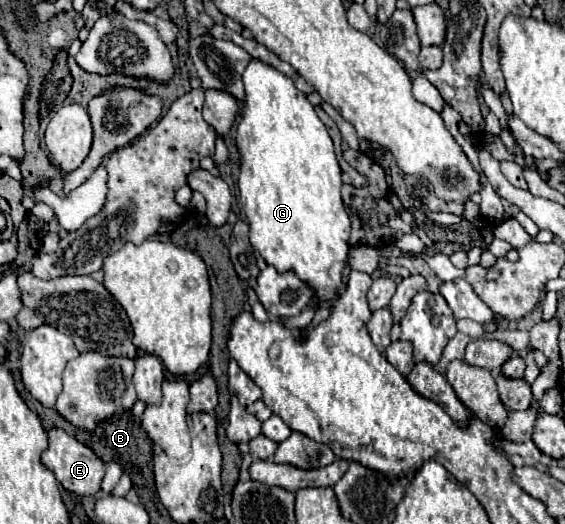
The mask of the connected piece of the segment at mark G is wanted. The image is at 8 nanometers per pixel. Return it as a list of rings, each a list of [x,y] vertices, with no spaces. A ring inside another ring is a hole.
[[[251,58],[243,72],[243,84],[245,98],[241,100],[241,122],[235,142],[241,154],[239,200],[251,226],[251,246],[279,272],[293,270],[315,290],[315,300],[327,302],[335,298],[335,288],[341,284],[351,230],[351,220],[341,200],[341,168],[333,150],[333,140],[307,100],[307,94],[297,90],[293,80],[271,64]]]

